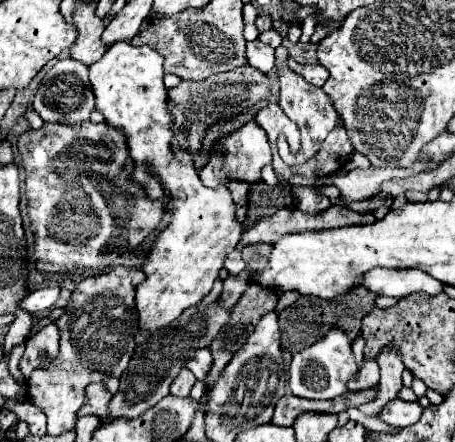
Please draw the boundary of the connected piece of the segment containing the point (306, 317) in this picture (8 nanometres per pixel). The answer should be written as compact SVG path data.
M365 286L355 288L353 292L345 296L337 296L333 300L321 300L315 296L301 296L293 308L289 306L279 314L279 330L281 330L281 348L289 354L301 352L301 348L307 348L309 344L315 344L329 328L347 328L349 340L355 340L361 332L361 320L375 308L375 292L369 292Z

